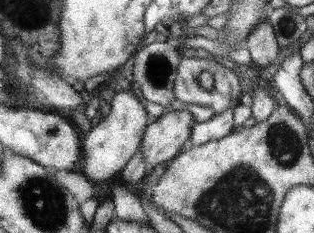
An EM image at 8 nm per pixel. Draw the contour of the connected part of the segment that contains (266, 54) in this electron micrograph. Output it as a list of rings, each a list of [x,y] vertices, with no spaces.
[[[268,21],[258,23],[246,37],[244,45],[248,48],[253,62],[263,68],[278,58],[280,45]]]

